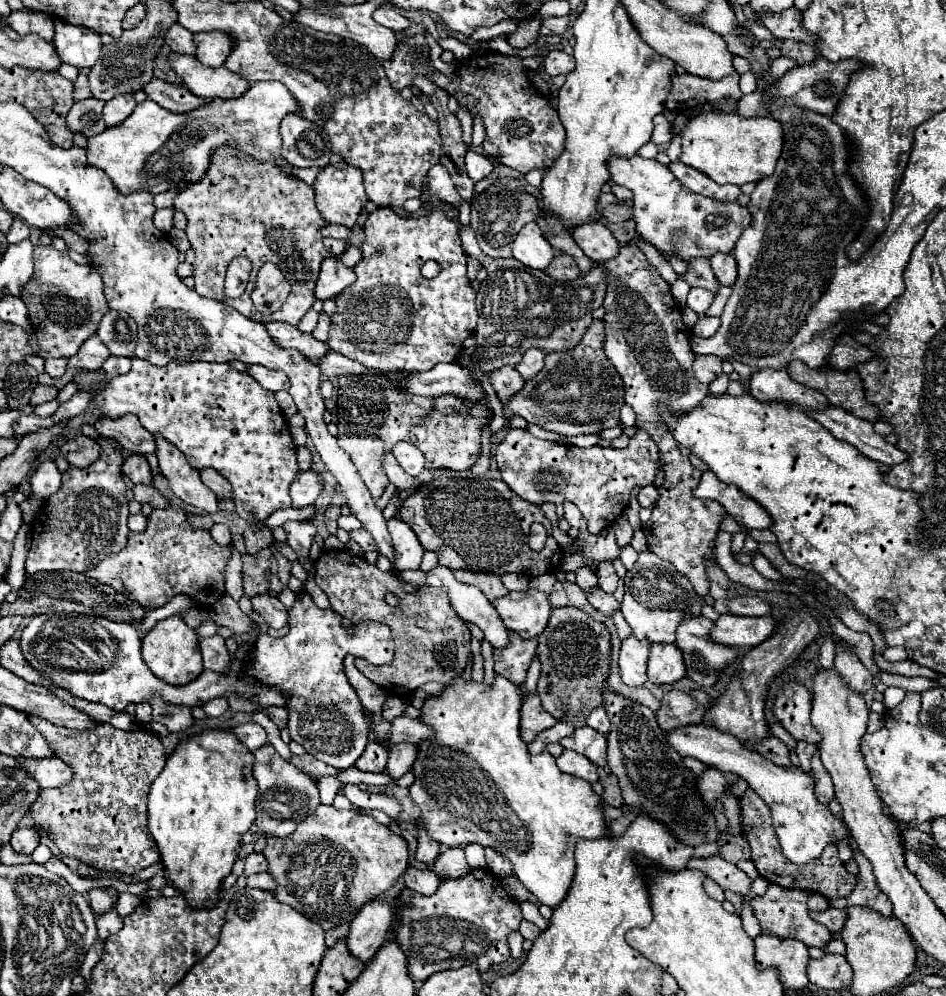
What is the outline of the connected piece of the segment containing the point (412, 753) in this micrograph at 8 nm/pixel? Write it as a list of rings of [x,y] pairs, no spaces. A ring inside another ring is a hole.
[[[401,744],[401,746],[393,746],[389,750],[389,762],[387,762],[387,774],[393,780],[399,780],[405,772],[411,770],[413,766],[413,758],[417,756],[417,748],[415,744]]]

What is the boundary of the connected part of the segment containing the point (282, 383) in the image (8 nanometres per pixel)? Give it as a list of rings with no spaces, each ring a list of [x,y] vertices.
[[[249,366],[247,370],[265,390],[271,392],[279,392],[279,390],[289,390],[289,380],[285,378],[285,374],[269,370],[265,366]]]

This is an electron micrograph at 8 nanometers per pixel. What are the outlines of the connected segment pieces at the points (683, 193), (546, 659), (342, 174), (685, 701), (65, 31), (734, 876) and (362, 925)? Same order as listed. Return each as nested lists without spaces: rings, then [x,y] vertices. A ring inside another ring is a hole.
[[[637,154],[631,158],[611,156],[607,168],[615,184],[625,186],[633,192],[633,220],[637,224],[637,234],[643,240],[651,242],[659,252],[673,252],[683,260],[697,256],[713,256],[717,252],[731,252],[741,232],[751,224],[751,214],[747,208],[737,202],[725,204],[691,192],[671,174],[665,164],[657,160],[647,160]],[[711,214],[727,214],[729,224],[725,222],[725,232],[715,230],[715,234],[711,234],[707,230],[705,220]]]
[[[575,606],[553,608],[547,628],[537,636],[537,658],[541,662],[537,696],[541,696],[541,704],[549,714],[573,726],[583,726],[589,712],[601,706],[601,690],[609,676],[609,640],[607,626],[583,610]]]
[[[337,162],[337,164],[329,164],[325,168],[319,170],[317,180],[313,184],[315,190],[315,202],[317,202],[317,210],[321,212],[321,216],[329,222],[329,224],[343,224],[347,228],[355,226],[355,220],[363,208],[363,204],[367,202],[367,194],[363,188],[363,176],[361,170],[357,170],[355,166],[349,166],[347,162]]]
[[[671,690],[661,700],[661,708],[657,710],[657,724],[665,732],[687,724],[701,724],[703,712],[705,706],[695,702],[687,692]]]
[[[55,20],[53,46],[59,58],[75,68],[91,68],[101,54],[101,36],[89,28],[79,28],[63,20]]]
[[[711,856],[711,858],[693,858],[689,860],[689,868],[705,872],[709,878],[713,878],[723,890],[731,890],[739,896],[751,894],[751,884],[753,880],[735,864],[723,860],[721,856]]]
[[[371,900],[369,904],[365,904],[351,922],[351,930],[347,936],[349,952],[367,964],[369,958],[373,958],[375,952],[387,940],[393,920],[395,920],[395,910],[391,902]]]

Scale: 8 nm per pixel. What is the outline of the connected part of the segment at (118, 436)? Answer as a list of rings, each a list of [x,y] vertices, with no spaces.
[[[127,414],[121,420],[99,420],[93,424],[97,428],[97,432],[105,438],[115,438],[123,450],[129,452],[137,452],[137,454],[155,454],[157,444],[155,444],[155,436],[149,434],[137,416]]]

